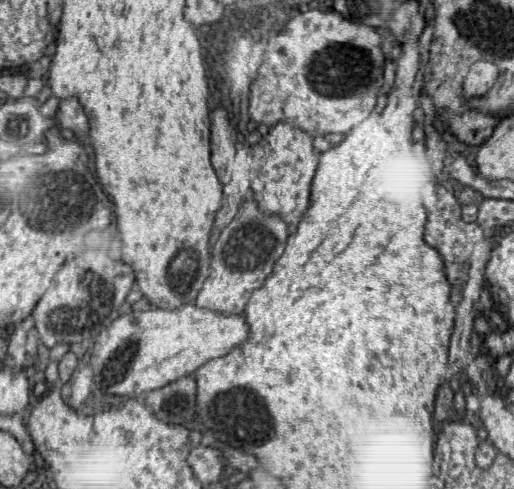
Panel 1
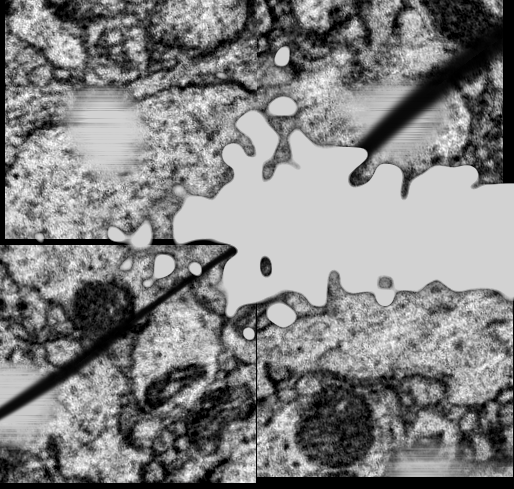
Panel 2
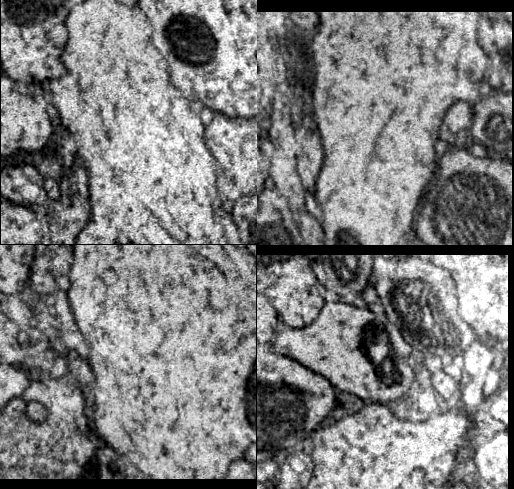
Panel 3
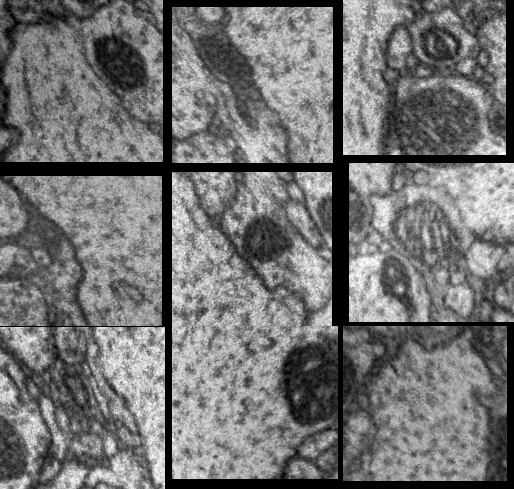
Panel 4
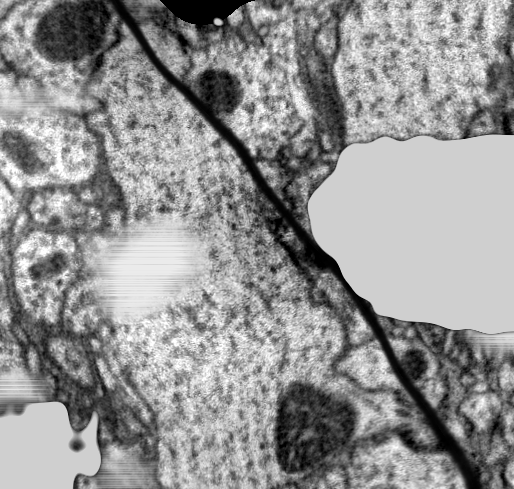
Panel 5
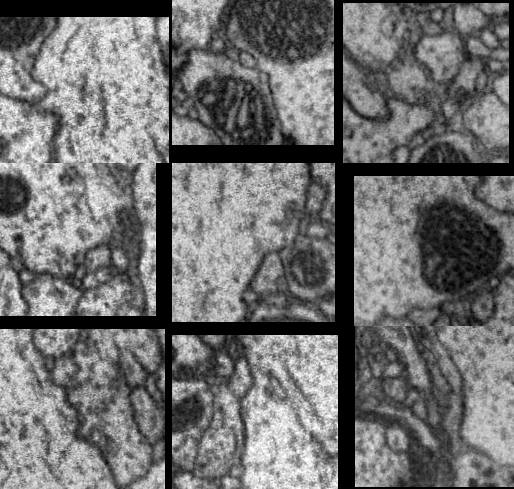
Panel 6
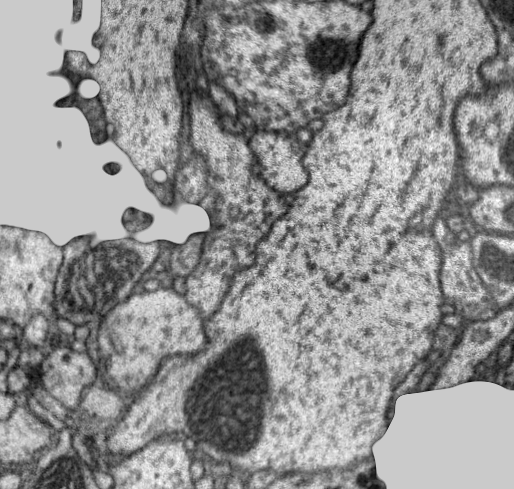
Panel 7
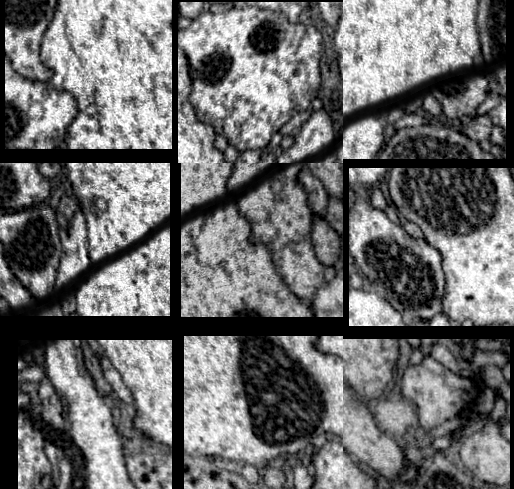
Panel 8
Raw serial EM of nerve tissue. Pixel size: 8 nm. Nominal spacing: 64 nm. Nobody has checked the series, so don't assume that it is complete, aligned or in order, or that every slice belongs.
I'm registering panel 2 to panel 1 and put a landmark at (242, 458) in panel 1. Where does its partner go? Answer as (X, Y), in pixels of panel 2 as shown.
(62, 320)

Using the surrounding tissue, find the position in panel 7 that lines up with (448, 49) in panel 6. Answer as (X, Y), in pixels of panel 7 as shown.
(57, 367)

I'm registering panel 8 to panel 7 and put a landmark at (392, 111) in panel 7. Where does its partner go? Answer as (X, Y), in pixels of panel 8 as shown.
(142, 111)

